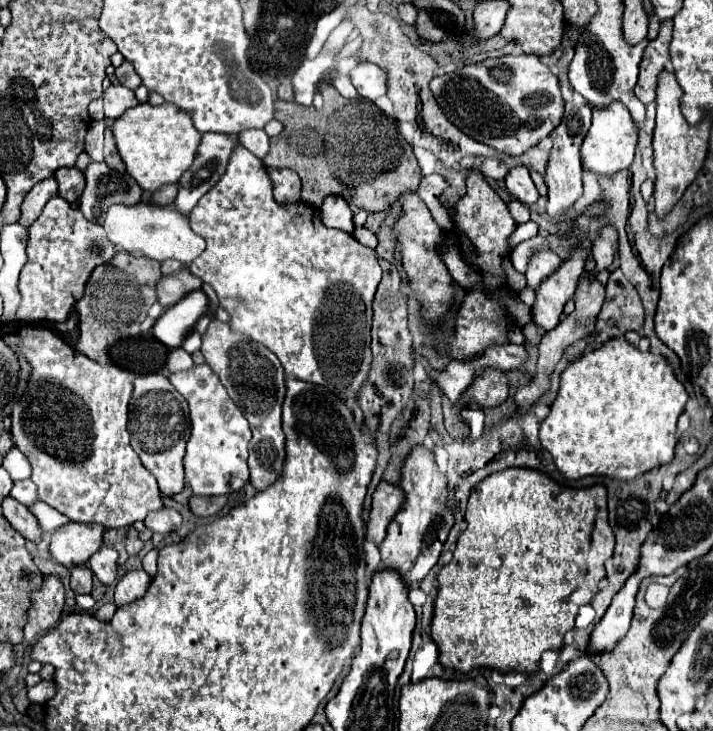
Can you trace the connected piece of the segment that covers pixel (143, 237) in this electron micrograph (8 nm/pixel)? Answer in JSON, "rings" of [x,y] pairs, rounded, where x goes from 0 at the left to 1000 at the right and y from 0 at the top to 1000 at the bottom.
{"rings":[[[191,278],[191,280],[157,280],[149,289],[146,313],[151,327],[165,338],[185,349],[202,349],[219,357],[247,354],[258,363],[266,363],[286,341],[289,330],[272,319],[264,308],[264,297],[258,297],[241,280],[213,280],[213,278]]]}

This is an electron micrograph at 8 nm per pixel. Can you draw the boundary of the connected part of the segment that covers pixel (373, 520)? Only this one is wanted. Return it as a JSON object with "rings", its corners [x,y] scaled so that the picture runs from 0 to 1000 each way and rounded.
{"rings":[[[533,661],[522,677],[519,710],[513,715],[513,737],[533,746],[541,735],[541,721],[558,702],[567,685],[567,674],[561,666],[547,661]]]}

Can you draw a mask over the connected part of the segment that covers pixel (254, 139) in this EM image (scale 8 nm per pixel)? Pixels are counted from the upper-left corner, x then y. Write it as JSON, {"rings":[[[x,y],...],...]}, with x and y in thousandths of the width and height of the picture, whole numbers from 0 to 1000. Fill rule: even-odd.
{"rings":[[[351,176],[337,182],[337,196],[362,218],[367,218],[376,209],[376,185],[370,182],[370,176]]]}

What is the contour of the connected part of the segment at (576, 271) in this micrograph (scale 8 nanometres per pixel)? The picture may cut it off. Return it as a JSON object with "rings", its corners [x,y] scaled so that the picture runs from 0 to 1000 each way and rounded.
{"rings":[[[808,341],[808,346],[794,354],[785,368],[769,384],[752,395],[752,415],[746,420],[746,436],[760,450],[777,450],[785,442],[785,431],[791,423],[791,415],[805,406],[808,387],[819,371],[819,343]]]}

